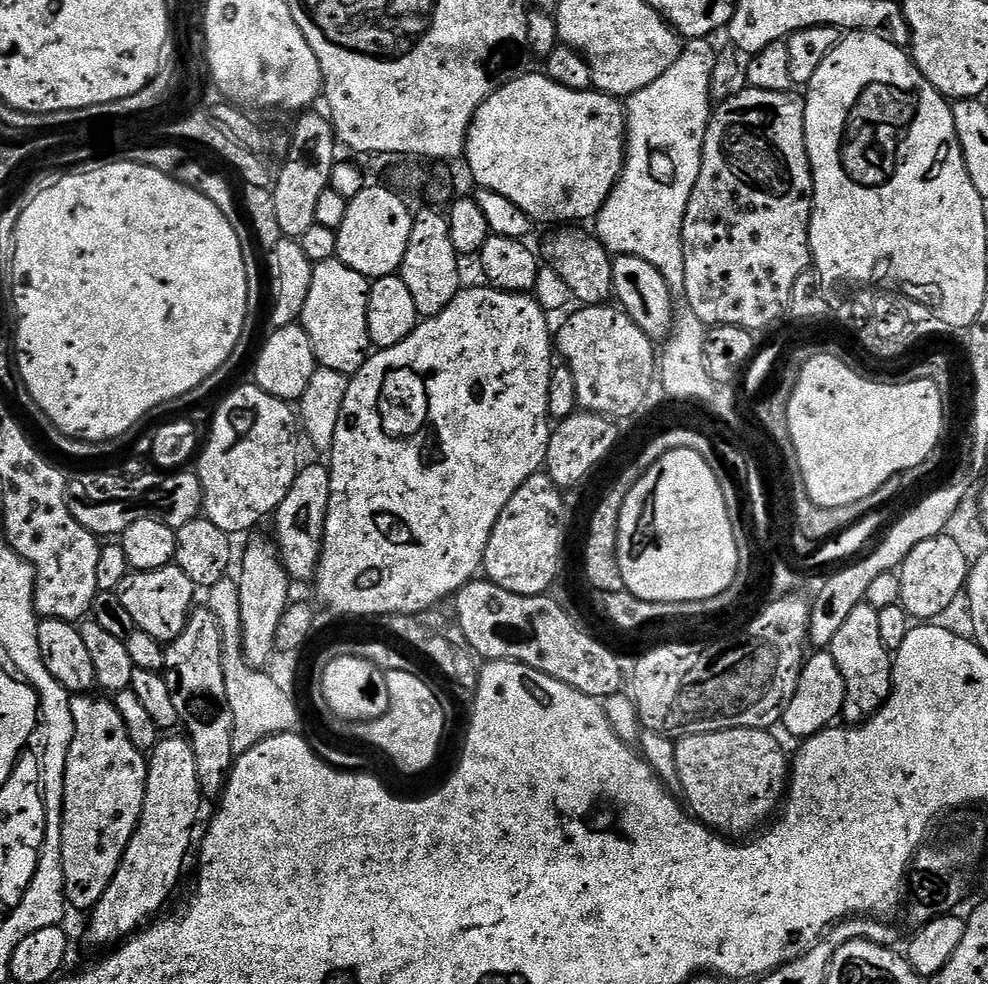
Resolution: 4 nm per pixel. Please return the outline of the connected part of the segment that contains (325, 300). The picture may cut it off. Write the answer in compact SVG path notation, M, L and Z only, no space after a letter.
M327 260L312 266L310 294L306 294L306 306L298 321L310 338L310 346L319 367L338 370L351 378L368 360L372 339L368 333L366 310L372 285L369 277L350 270L341 260Z

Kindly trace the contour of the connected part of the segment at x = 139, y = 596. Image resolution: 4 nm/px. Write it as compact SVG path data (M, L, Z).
M171 563L158 570L129 571L128 576L122 578L122 582L116 587L116 593L118 598L122 598L122 606L126 606L126 611L134 617L137 629L150 634L152 638L158 638L161 644L167 646L174 638L178 638L178 634L182 634L182 630L186 630L186 622L194 607L192 599L198 595L198 589L194 582L190 582L190 578L186 578L186 574L182 574L182 570L176 567L175 563Z

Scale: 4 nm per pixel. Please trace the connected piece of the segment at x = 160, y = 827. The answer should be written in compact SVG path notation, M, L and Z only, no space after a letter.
M176 734L165 735L150 753L142 818L138 822L136 833L130 838L130 846L126 846L126 854L122 854L122 862L110 886L106 886L106 894L102 894L102 898L98 898L98 902L90 910L92 921L88 924L88 940L96 948L107 949L109 946L119 945L141 931L157 915L155 912L171 898L172 891L184 872L184 859L191 848L193 851L192 831L200 820L200 800L202 801L198 782L198 762L194 762L194 750L187 735L172 735Z

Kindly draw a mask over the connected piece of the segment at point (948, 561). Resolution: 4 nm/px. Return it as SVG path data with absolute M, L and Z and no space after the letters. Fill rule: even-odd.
M948 535L926 538L926 542L914 546L914 550L910 550L907 558L900 563L900 605L907 610L913 621L935 621L959 596L961 599L968 582L969 567L970 561L954 538Z

